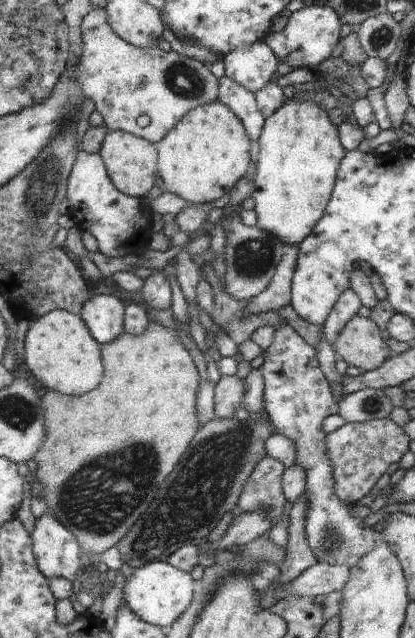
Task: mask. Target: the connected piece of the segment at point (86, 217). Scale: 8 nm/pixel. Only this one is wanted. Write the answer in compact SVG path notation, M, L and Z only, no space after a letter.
M81 151L69 180L70 214L77 227L91 233L99 243L99 251L110 258L140 255L152 242L155 210L145 199L123 193L114 184L109 168L101 154Z

